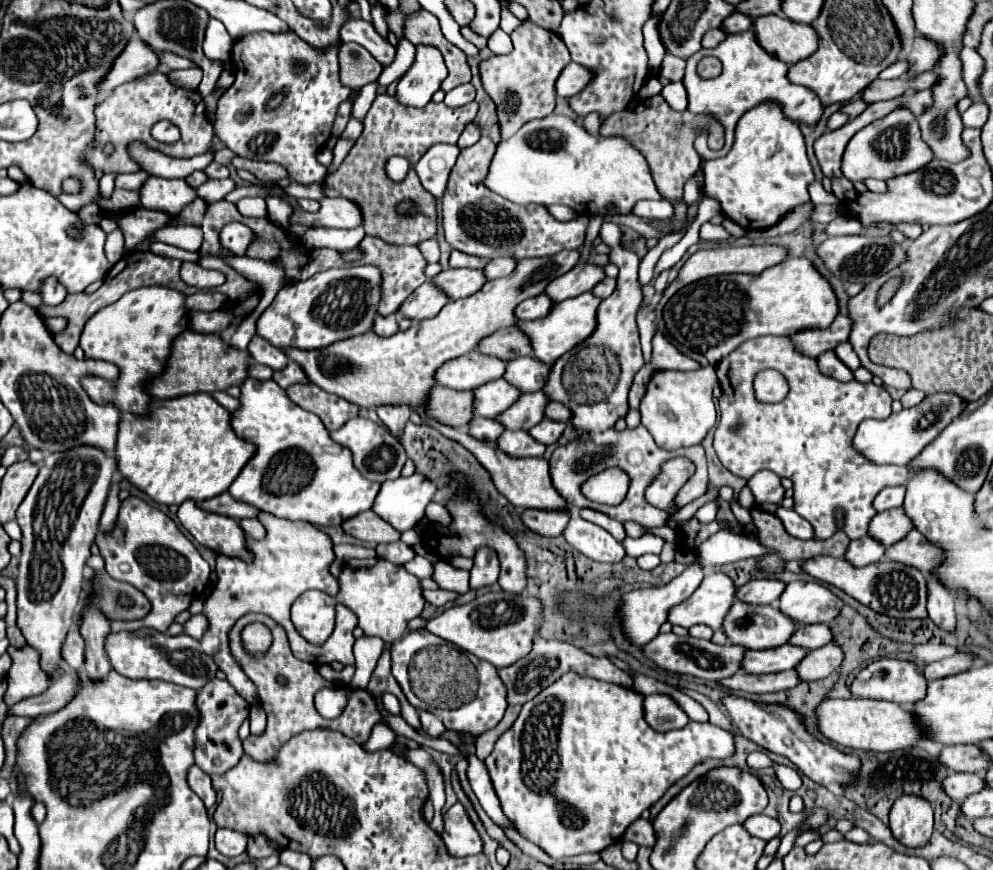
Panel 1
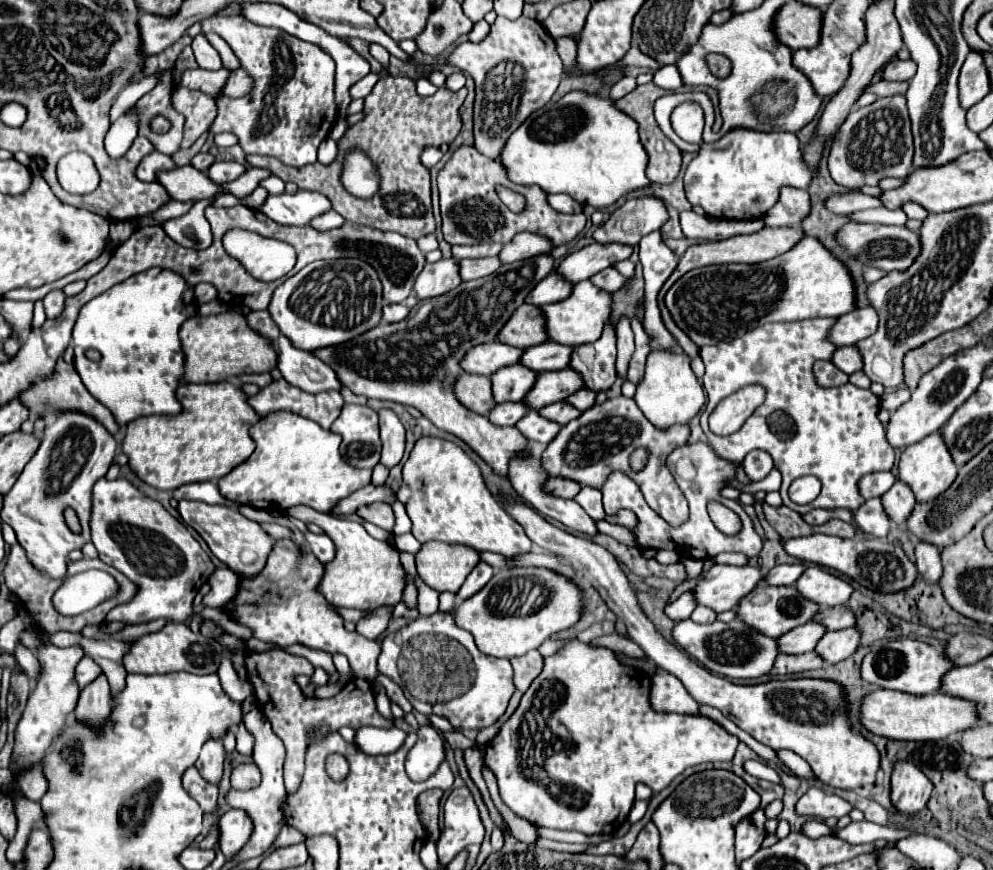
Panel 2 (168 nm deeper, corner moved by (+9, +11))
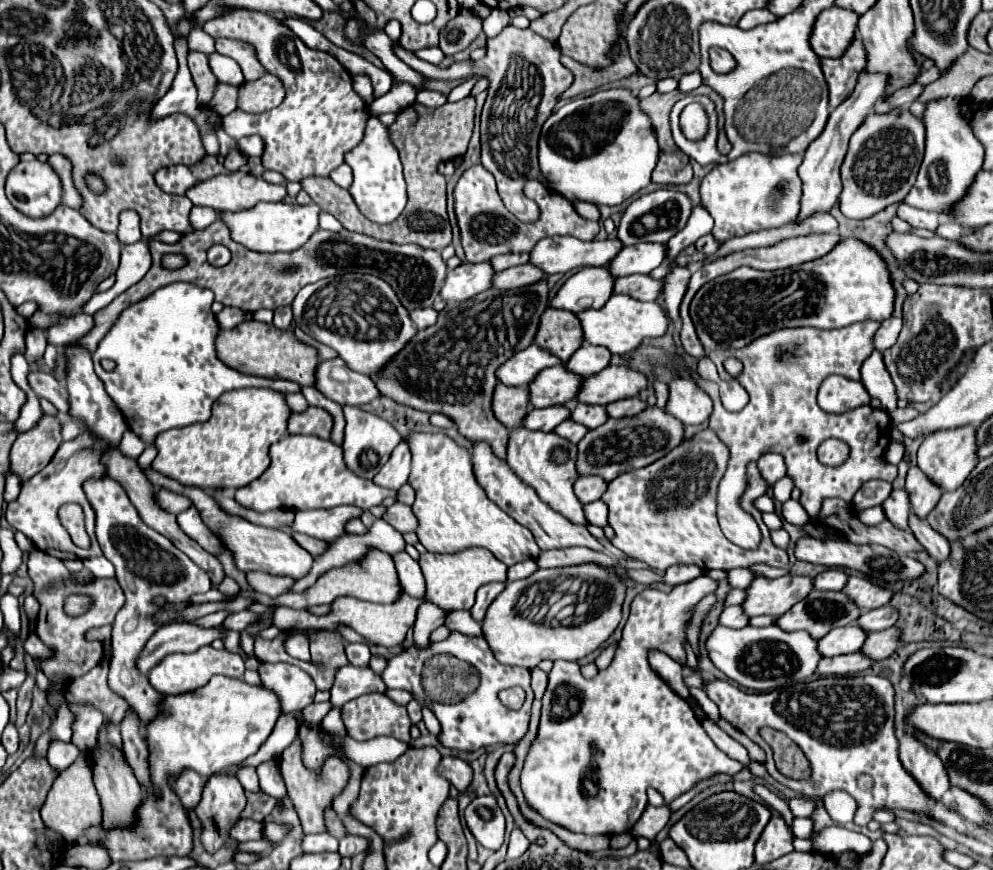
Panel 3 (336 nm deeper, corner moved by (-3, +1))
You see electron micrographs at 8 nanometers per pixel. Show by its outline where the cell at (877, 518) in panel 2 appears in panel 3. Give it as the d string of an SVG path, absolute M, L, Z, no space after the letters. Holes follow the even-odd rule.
M902 488L902 490L892 490L892 494L884 500L884 512L886 512L886 518L902 528L902 530L908 530L908 514L912 510L910 506L910 500L908 500L908 492Z

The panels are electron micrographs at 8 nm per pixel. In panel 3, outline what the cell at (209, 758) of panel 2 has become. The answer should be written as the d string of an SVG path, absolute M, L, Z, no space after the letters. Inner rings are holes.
M212 776L204 790L202 790L202 798L198 802L198 806L194 808L202 828L200 828L200 840L202 840L202 846L206 852L214 854L226 840L230 840L230 828L232 828L232 822L236 822L236 818L240 818L242 810L246 806L246 796L244 796L244 788L242 784L234 778L234 776Z

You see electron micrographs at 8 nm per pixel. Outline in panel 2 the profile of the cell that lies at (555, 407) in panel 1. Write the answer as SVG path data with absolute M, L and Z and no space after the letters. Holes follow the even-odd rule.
M584 390L582 392L574 392L572 396L568 396L568 404L574 404L574 408L578 408L580 412L588 410L592 404L594 404L594 398L596 398L596 392L590 392L590 390Z

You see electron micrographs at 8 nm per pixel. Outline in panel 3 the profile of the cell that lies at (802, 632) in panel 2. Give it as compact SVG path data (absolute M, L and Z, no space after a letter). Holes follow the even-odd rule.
M842 626L830 630L828 636L818 640L818 650L822 656L838 656L838 654L852 654L860 652L866 642L868 632L864 632L860 626Z

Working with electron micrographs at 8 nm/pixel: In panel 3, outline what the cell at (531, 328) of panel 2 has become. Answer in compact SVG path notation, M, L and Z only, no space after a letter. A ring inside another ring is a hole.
M548 308L542 314L534 342L558 356L562 362L568 362L568 358L584 344L578 316L568 310Z

